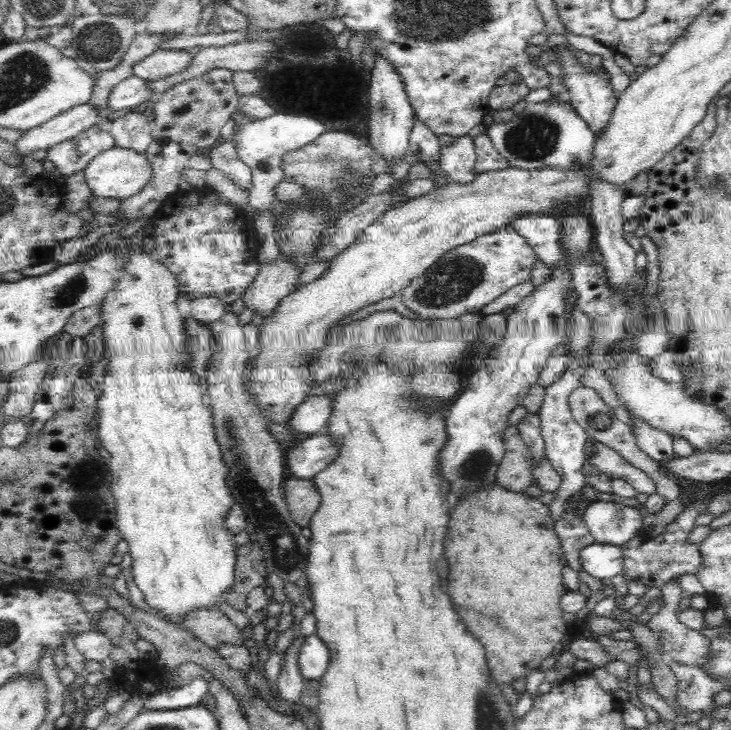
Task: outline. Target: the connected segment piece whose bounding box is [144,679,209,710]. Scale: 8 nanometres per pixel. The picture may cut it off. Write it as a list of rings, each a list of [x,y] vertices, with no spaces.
[[[193,679],[189,684],[168,690],[162,689],[159,694],[149,695],[144,710],[176,710],[196,706],[199,704],[202,696],[208,692],[207,685],[198,682],[197,679]]]

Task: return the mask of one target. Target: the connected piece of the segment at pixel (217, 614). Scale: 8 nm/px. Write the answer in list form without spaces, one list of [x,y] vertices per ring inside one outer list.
[[[196,610],[188,614],[182,624],[212,649],[218,650],[225,645],[246,648],[247,633],[222,610]]]

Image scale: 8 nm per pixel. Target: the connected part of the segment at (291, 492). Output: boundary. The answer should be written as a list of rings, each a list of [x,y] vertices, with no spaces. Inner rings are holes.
[[[285,478],[283,498],[294,524],[300,528],[309,528],[311,517],[319,510],[322,496],[316,491],[311,479]]]

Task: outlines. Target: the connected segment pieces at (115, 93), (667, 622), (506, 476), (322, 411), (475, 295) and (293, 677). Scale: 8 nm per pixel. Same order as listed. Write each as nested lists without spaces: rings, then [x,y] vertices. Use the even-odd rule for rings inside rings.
[[[134,74],[122,79],[118,86],[112,88],[108,98],[109,110],[122,110],[122,108],[134,108],[143,102],[155,100],[157,95],[150,89],[148,81]]]
[[[677,580],[662,586],[663,607],[645,624],[658,636],[668,657],[685,665],[699,666],[707,656],[710,641],[684,626],[677,617],[682,592]]]
[[[514,424],[506,430],[503,443],[506,452],[499,464],[496,483],[506,490],[524,494],[533,484],[533,456]]]
[[[311,396],[292,414],[291,428],[303,438],[320,434],[330,418],[330,410],[330,396]]]
[[[504,226],[446,251],[424,275],[414,277],[410,286],[400,292],[396,303],[407,314],[416,314],[427,321],[476,314],[508,288],[530,280],[530,270],[536,259],[537,253],[526,244],[525,238],[513,228]]]
[[[304,633],[298,634],[281,654],[281,668],[277,678],[277,689],[279,696],[289,702],[298,702],[301,697],[304,685],[306,684],[300,665],[298,654],[305,644]]]

